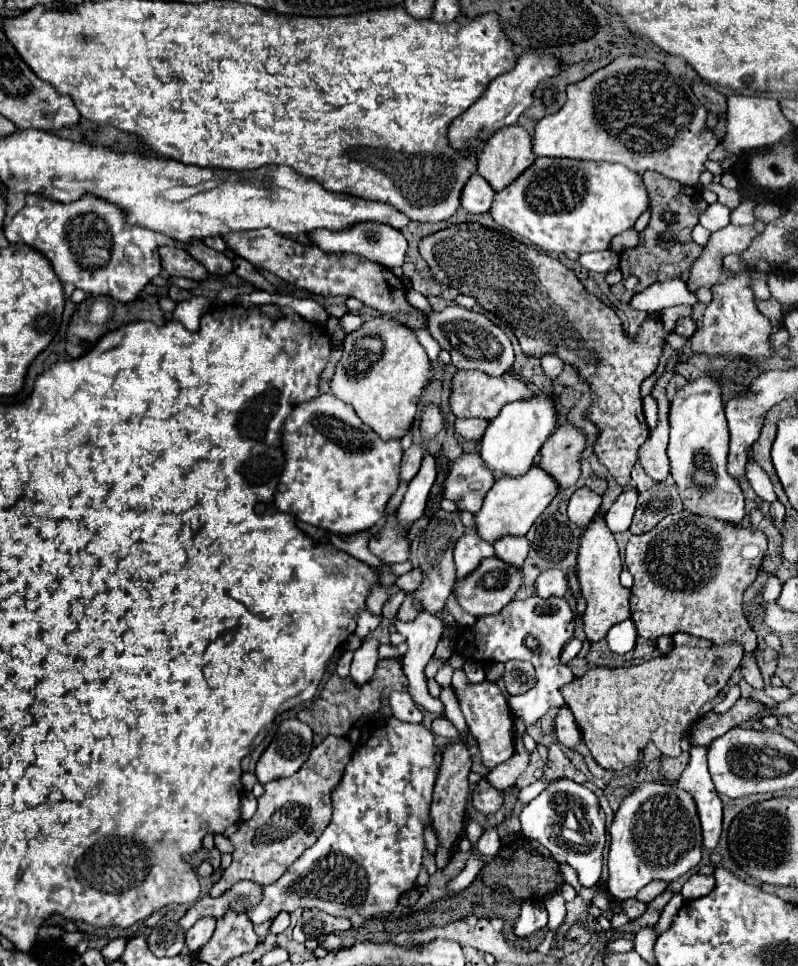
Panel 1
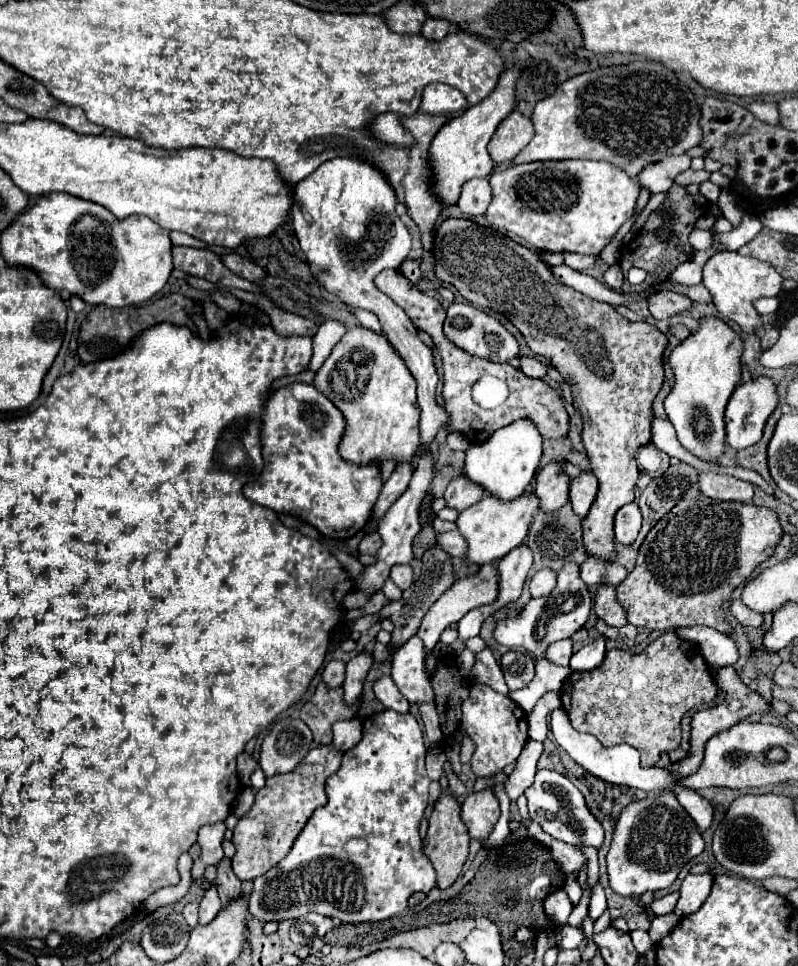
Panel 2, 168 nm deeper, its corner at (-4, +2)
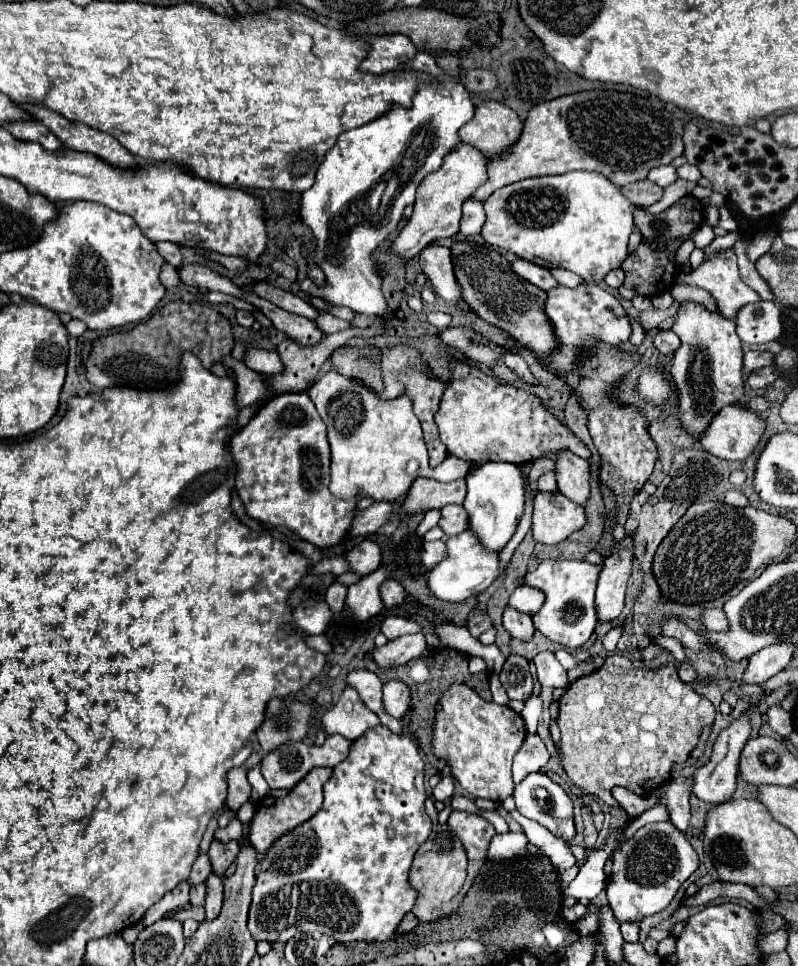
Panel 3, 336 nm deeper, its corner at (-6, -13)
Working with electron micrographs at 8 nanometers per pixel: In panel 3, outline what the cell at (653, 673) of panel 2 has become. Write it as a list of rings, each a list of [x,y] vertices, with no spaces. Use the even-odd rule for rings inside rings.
[[[610,655],[598,671],[570,683],[568,691],[560,699],[560,715],[556,721],[560,727],[558,757],[568,779],[584,793],[598,797],[606,805],[620,807],[610,793],[612,787],[624,785],[640,797],[654,793],[670,779],[672,765],[690,757],[702,729],[714,721],[714,707],[706,697],[696,693],[692,685],[680,681],[674,665],[646,671],[634,667],[624,655]]]

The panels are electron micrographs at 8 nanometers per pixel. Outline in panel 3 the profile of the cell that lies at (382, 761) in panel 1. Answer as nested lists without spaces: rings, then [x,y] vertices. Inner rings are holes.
[[[378,725],[352,741],[348,757],[332,769],[330,777],[324,785],[322,809],[302,827],[274,841],[258,865],[248,917],[254,941],[288,943],[302,931],[320,931],[338,943],[388,941],[418,897],[408,883],[408,871],[418,847],[432,831],[432,821],[424,813],[424,761],[414,741]]]

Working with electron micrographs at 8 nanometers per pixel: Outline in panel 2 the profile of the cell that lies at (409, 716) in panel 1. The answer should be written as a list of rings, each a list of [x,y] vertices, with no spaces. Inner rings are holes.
[[[382,676],[374,684],[374,694],[388,710],[394,710],[394,712],[400,712],[400,714],[406,714],[410,710],[408,700],[404,700],[404,696],[400,696],[400,690],[396,688],[396,684],[390,676]]]

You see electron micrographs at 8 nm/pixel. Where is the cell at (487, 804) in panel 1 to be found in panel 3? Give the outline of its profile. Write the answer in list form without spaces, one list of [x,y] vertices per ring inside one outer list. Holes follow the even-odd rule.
[[[452,811],[448,819],[450,829],[462,841],[468,859],[484,859],[488,851],[488,843],[494,837],[494,827],[480,815]]]

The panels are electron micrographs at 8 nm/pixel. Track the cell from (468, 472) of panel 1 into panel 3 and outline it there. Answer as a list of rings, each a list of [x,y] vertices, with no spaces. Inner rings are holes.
[[[446,505],[442,507],[442,519],[440,519],[440,529],[446,533],[446,537],[458,535],[468,529],[468,515],[462,505]]]

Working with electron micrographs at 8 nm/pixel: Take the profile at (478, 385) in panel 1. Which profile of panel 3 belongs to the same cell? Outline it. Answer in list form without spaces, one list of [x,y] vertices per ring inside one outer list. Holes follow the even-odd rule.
[[[460,361],[452,363],[452,379],[442,397],[436,425],[450,455],[478,465],[488,461],[518,465],[540,459],[546,453],[558,453],[560,449],[570,449],[582,459],[590,459],[592,455],[590,449],[540,403],[540,399],[514,385],[500,383]]]

